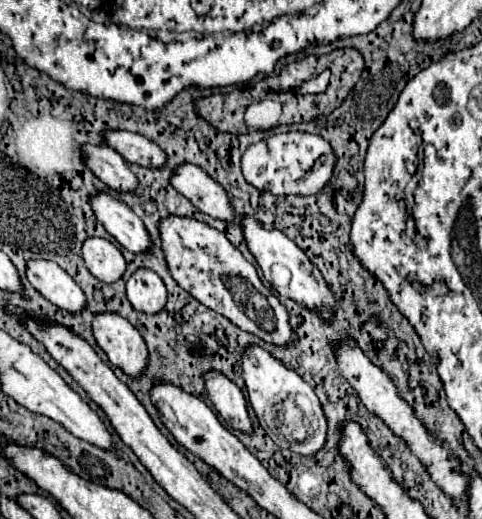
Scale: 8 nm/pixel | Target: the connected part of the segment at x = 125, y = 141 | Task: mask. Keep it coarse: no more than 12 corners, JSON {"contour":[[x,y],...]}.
{"contour":[[102,131],[128,163],[160,167],[164,151],[130,131]]}

